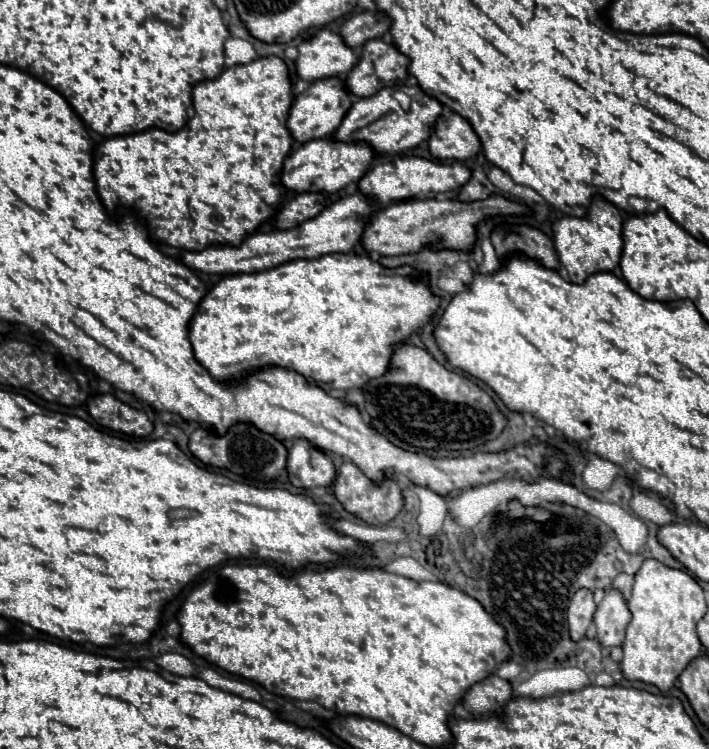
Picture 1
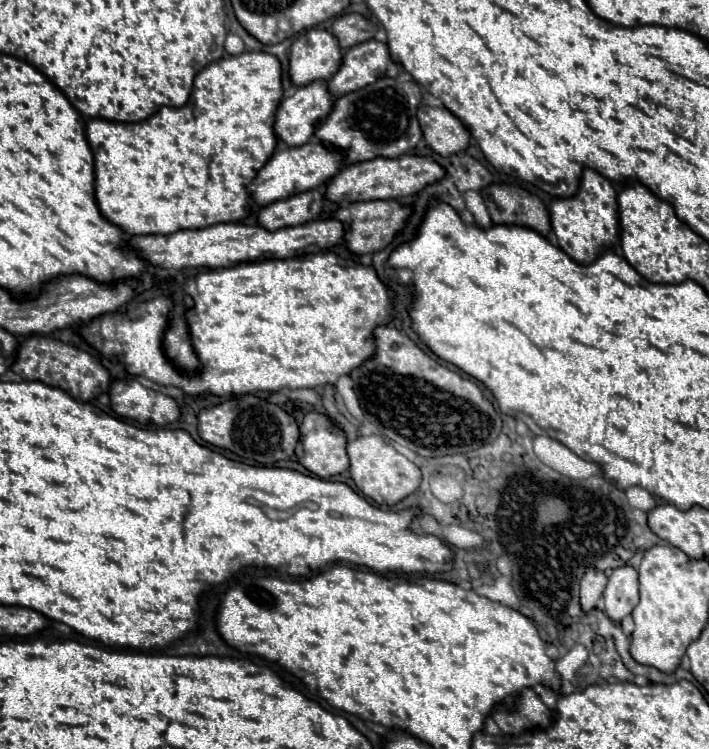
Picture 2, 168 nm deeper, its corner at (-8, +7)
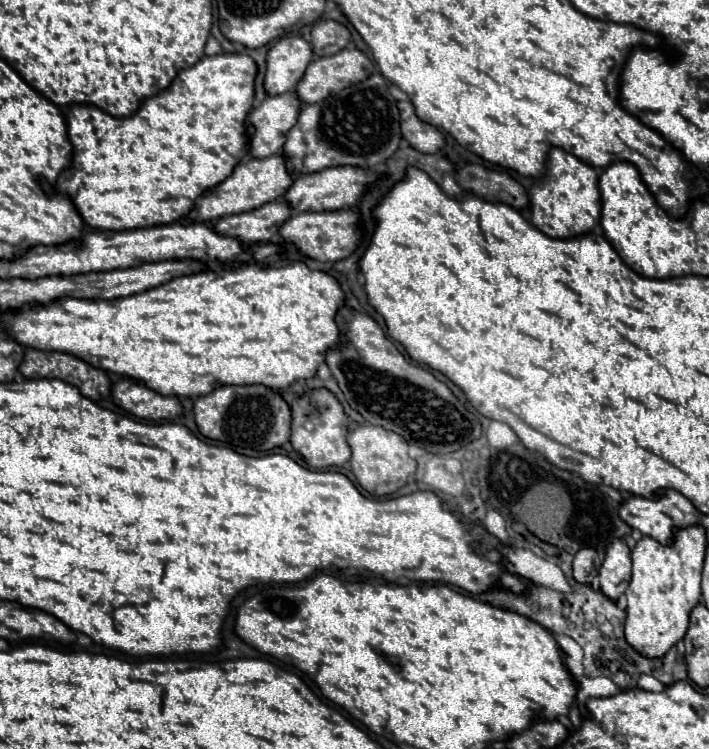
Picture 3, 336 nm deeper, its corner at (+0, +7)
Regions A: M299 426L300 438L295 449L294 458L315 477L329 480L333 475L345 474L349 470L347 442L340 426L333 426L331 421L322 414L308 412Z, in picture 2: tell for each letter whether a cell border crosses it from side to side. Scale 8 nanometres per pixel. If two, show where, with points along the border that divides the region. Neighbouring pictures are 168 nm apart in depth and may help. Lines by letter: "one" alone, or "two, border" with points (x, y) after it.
A: one

